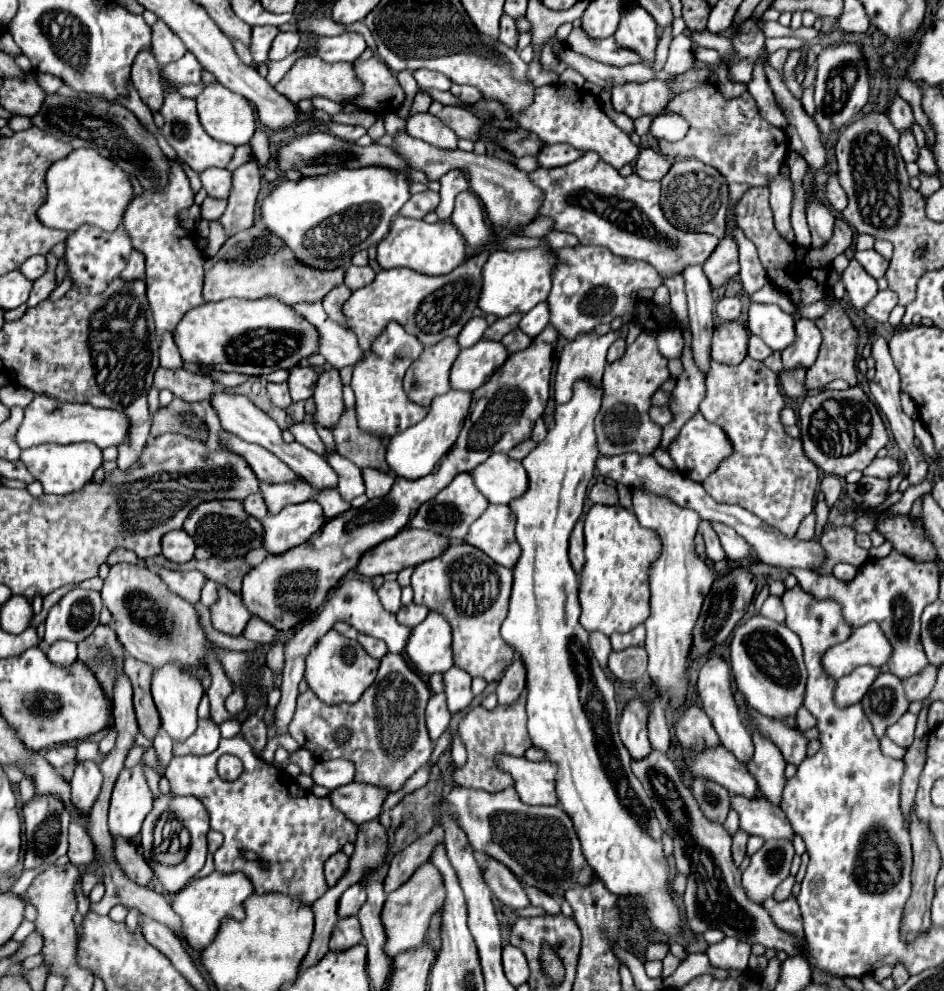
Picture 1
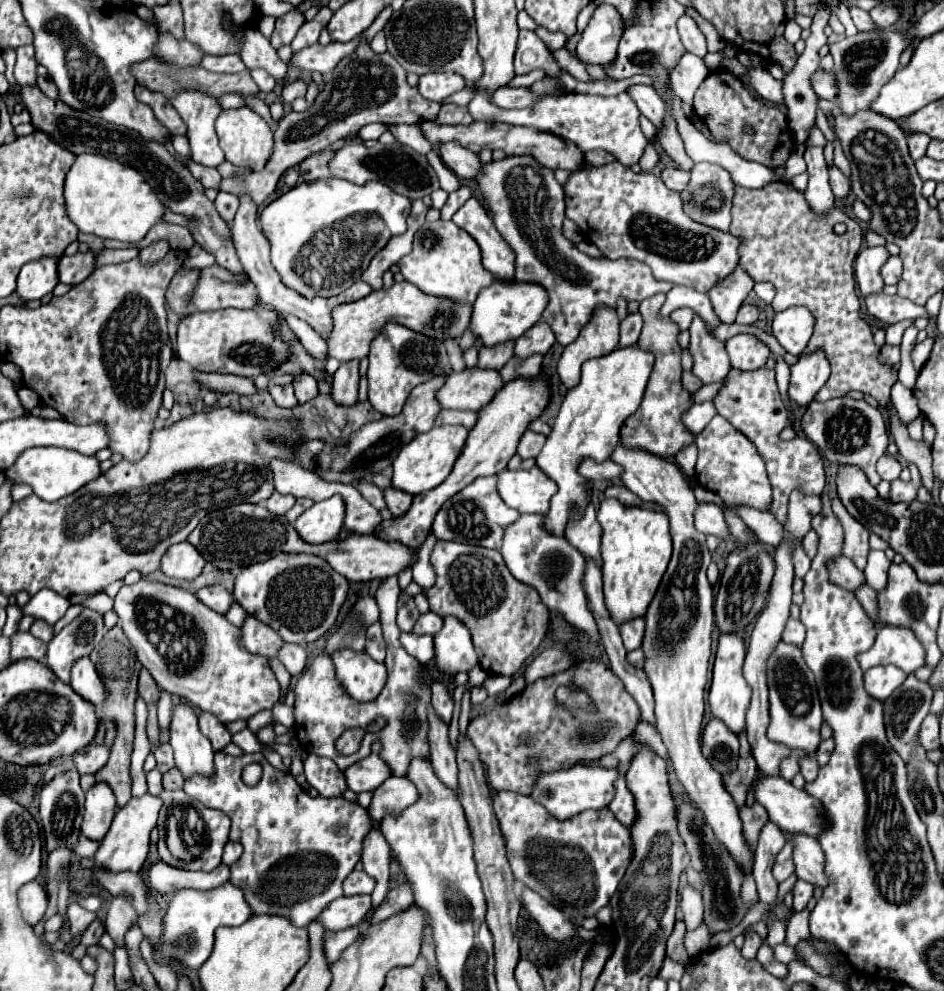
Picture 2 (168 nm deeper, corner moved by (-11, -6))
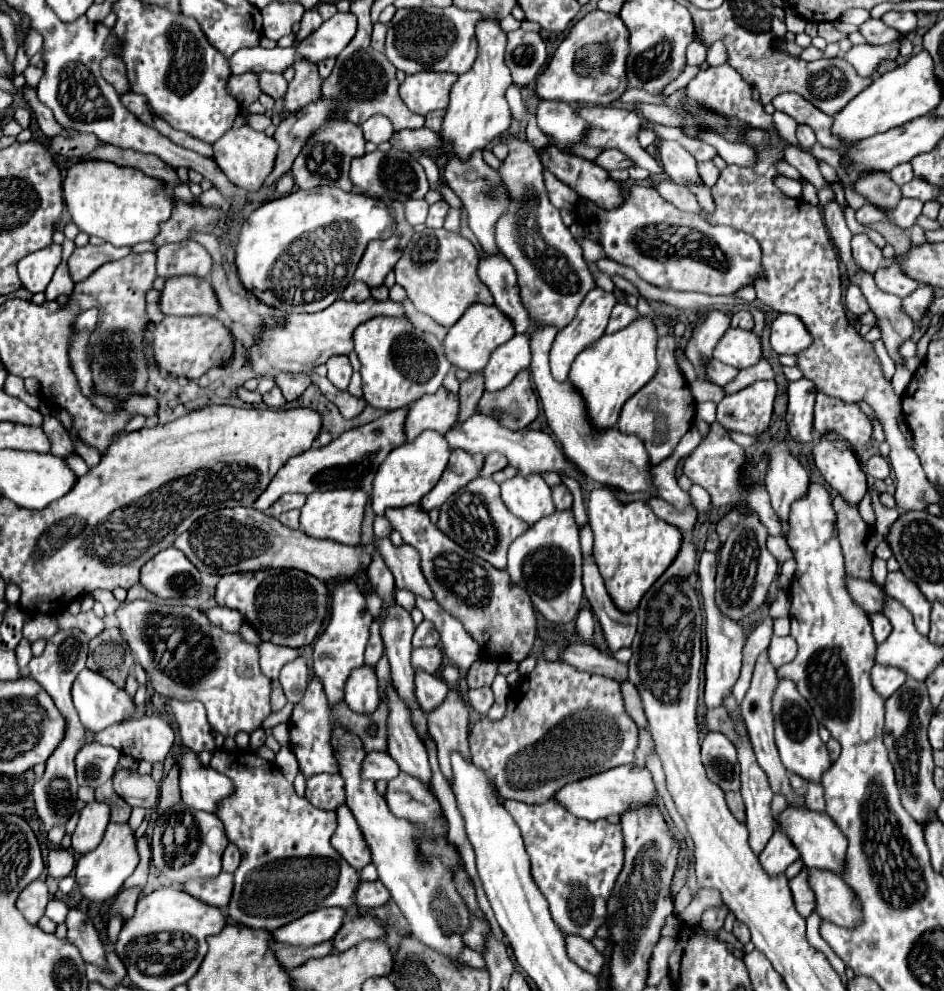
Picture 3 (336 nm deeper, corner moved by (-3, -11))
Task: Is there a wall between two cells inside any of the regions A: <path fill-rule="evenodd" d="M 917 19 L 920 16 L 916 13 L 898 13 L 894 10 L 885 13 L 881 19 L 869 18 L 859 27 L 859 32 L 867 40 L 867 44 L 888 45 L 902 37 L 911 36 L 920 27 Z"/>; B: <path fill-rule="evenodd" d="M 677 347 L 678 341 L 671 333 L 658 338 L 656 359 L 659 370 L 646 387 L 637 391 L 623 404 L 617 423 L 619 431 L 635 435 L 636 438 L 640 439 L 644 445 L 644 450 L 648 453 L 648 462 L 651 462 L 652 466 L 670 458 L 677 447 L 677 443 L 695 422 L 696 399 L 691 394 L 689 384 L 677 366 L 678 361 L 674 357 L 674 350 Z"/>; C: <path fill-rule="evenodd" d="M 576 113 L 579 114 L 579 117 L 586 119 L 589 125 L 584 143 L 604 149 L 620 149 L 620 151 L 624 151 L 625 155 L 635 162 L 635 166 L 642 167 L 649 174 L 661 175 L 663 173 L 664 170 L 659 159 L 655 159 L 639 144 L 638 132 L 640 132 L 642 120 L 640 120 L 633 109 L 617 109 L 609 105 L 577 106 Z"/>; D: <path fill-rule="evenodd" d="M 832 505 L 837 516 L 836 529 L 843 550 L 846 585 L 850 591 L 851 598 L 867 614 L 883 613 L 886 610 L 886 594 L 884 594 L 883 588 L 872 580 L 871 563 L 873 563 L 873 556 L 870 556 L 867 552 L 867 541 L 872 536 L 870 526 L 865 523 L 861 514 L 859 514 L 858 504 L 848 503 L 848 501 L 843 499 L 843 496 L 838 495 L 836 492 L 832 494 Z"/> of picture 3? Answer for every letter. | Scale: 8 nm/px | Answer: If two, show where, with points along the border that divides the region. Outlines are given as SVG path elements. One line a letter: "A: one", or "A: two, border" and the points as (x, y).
A: two, border (882, 18), (884, 22), (896, 28), (902, 36)
B: one
C: one
D: two, border (846, 576), (859, 578), (871, 580)

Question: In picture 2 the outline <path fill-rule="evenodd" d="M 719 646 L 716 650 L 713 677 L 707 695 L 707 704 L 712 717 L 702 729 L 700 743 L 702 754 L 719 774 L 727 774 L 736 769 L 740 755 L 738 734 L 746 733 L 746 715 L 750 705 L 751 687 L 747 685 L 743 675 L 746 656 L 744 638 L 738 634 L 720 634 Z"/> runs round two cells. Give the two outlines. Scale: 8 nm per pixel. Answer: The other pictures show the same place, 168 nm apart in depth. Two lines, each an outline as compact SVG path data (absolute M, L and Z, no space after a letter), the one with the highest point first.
M720 634L719 646L716 650L713 677L707 695L707 704L712 717L719 718L727 725L732 734L742 734L747 731L746 715L750 705L751 687L747 685L743 675L743 665L746 656L744 638L738 634Z
M711 717L700 739L702 754L719 774L736 769L740 755L739 737L727 729L722 720Z

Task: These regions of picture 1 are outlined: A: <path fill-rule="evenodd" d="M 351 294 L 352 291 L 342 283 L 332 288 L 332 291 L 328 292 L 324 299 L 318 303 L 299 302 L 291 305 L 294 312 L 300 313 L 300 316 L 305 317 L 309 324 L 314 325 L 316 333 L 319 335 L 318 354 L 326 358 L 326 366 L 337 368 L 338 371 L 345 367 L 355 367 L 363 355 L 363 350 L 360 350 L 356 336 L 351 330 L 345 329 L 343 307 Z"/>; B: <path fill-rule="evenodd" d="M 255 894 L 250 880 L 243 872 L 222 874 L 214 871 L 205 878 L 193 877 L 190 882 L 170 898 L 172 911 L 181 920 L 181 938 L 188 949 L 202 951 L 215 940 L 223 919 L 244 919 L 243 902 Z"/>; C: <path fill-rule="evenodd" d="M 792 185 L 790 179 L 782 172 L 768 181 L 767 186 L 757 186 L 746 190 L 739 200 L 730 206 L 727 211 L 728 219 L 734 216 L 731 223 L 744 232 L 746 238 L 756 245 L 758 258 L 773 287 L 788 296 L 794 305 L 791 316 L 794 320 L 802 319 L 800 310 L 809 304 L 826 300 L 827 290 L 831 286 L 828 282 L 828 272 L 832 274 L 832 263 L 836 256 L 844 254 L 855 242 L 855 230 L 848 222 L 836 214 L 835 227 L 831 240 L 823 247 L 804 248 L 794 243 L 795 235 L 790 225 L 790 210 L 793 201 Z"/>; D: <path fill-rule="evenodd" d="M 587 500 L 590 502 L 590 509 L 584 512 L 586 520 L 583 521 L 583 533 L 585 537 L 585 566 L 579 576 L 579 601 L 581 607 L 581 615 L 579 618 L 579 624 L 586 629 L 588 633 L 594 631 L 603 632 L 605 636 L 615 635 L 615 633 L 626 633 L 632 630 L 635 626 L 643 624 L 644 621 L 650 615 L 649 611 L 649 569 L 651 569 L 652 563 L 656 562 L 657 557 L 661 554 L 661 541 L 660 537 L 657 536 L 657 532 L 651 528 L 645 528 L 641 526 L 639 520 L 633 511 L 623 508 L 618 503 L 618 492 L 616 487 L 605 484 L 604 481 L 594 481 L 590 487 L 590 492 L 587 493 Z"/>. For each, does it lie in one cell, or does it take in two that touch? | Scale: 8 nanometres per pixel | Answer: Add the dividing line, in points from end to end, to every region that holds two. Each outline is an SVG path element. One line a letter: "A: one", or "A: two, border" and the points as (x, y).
A: two, border (321, 301), (325, 312), (344, 327)
B: one
C: two, border (767, 186), (769, 192), (768, 202), (774, 225), (786, 239), (793, 243)
D: two, border (590, 504), (604, 504), (618, 504)

